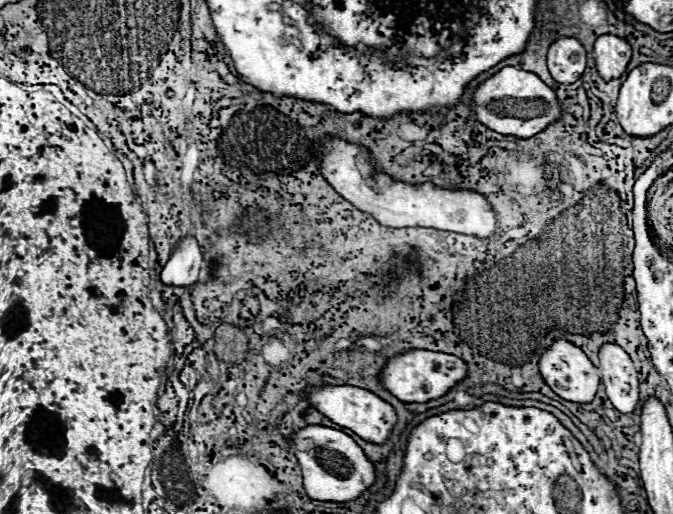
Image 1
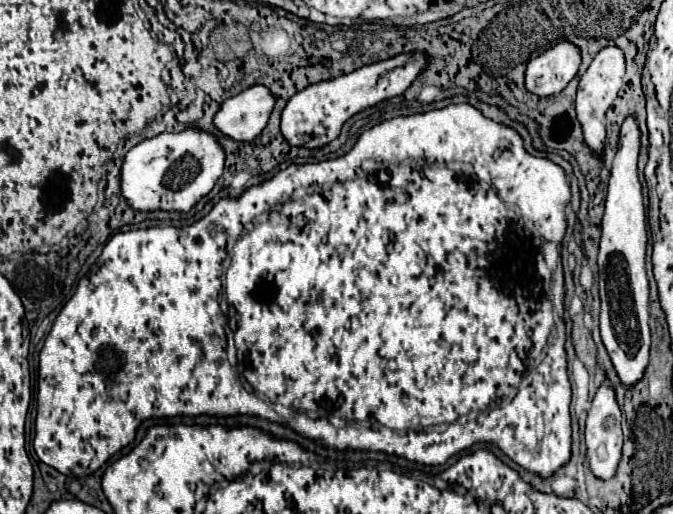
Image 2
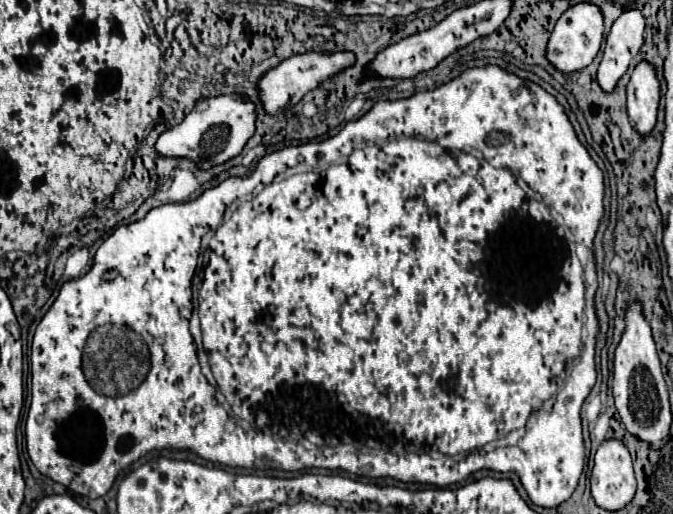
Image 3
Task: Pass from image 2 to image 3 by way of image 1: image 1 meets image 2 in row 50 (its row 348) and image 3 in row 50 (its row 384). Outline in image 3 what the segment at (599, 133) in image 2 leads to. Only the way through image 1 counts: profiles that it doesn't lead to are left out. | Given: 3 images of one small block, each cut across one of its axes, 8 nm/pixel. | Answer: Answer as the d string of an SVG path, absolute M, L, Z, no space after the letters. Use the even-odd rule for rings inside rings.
M638 8L624 10L612 24L598 68L598 82L604 92L612 92L618 80L626 74L632 58L644 42L644 26L644 16Z

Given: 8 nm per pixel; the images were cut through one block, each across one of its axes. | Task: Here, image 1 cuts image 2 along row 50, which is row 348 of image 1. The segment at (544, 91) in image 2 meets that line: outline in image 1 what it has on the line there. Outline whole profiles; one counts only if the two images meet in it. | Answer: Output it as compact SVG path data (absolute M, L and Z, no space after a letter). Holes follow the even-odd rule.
M560 338L552 340L552 344L542 352L538 368L540 368L544 382L558 396L562 396L564 400L570 400L570 402L578 402L578 404L592 402L592 398L598 390L598 384L600 384L598 368L594 368L594 364L588 360L588 356L584 356L584 352L580 352L580 348L576 348L574 344L568 344L568 340L560 340Z

